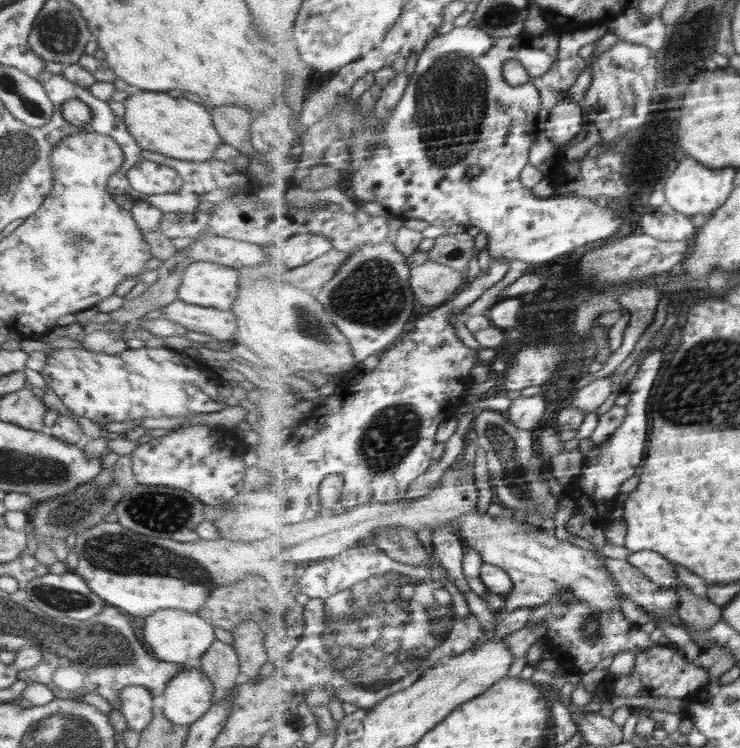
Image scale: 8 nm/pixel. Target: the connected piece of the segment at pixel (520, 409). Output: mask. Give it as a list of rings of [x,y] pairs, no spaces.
[[[540,393],[538,396],[530,396],[530,398],[519,397],[512,402],[511,408],[508,410],[510,420],[516,423],[524,430],[535,430],[538,424],[544,420],[546,416],[546,396]]]

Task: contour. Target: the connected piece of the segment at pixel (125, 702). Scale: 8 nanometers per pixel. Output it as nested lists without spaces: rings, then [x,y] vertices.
[[[129,686],[120,691],[119,711],[127,722],[127,728],[141,732],[147,728],[153,717],[152,709],[159,702],[147,687]]]

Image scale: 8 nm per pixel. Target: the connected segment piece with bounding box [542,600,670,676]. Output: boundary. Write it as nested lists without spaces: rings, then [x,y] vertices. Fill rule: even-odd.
[[[585,600],[572,601],[569,603],[569,610],[562,617],[553,613],[546,616],[545,621],[549,625],[549,633],[542,640],[542,648],[545,652],[553,652],[553,656],[560,666],[564,668],[565,674],[578,674],[583,676],[594,670],[606,658],[614,657],[622,652],[632,651],[636,655],[646,652],[654,645],[668,644],[666,639],[654,642],[652,636],[646,638],[644,631],[638,636],[628,634],[636,624],[626,618],[626,614],[620,608],[612,610],[596,610]]]

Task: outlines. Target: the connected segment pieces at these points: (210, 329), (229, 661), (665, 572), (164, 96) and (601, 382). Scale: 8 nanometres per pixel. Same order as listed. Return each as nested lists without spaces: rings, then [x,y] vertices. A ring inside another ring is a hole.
[[[180,299],[161,308],[164,317],[188,328],[188,331],[210,335],[220,342],[230,341],[238,332],[236,317],[231,310],[186,304]]]
[[[215,639],[196,664],[212,681],[213,704],[223,700],[229,694],[229,690],[242,679],[236,649],[218,639]]]
[[[650,549],[641,550],[640,552],[632,551],[629,561],[636,568],[643,570],[653,580],[656,588],[674,589],[681,582],[674,564],[658,552]]]
[[[140,91],[137,94],[128,96],[124,101],[126,110],[125,120],[127,129],[132,140],[144,150],[157,152],[170,158],[177,158],[181,161],[204,162],[214,156],[214,150],[220,146],[222,140],[217,134],[210,111],[204,108],[204,103],[195,103],[183,96],[174,98],[167,93],[158,91]]]
[[[614,376],[597,379],[576,393],[568,404],[584,410],[586,414],[594,413],[602,404],[614,398]]]

